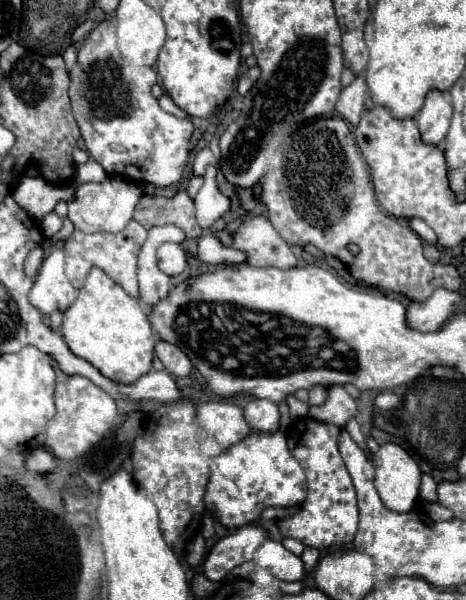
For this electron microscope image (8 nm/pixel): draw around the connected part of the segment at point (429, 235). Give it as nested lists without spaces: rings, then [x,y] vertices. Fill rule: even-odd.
[[[412,218],[412,220],[408,220],[408,224],[410,224],[410,228],[412,228],[422,240],[426,240],[428,244],[436,244],[436,234],[434,234],[434,230],[432,230],[426,222],[422,222],[420,218]]]

